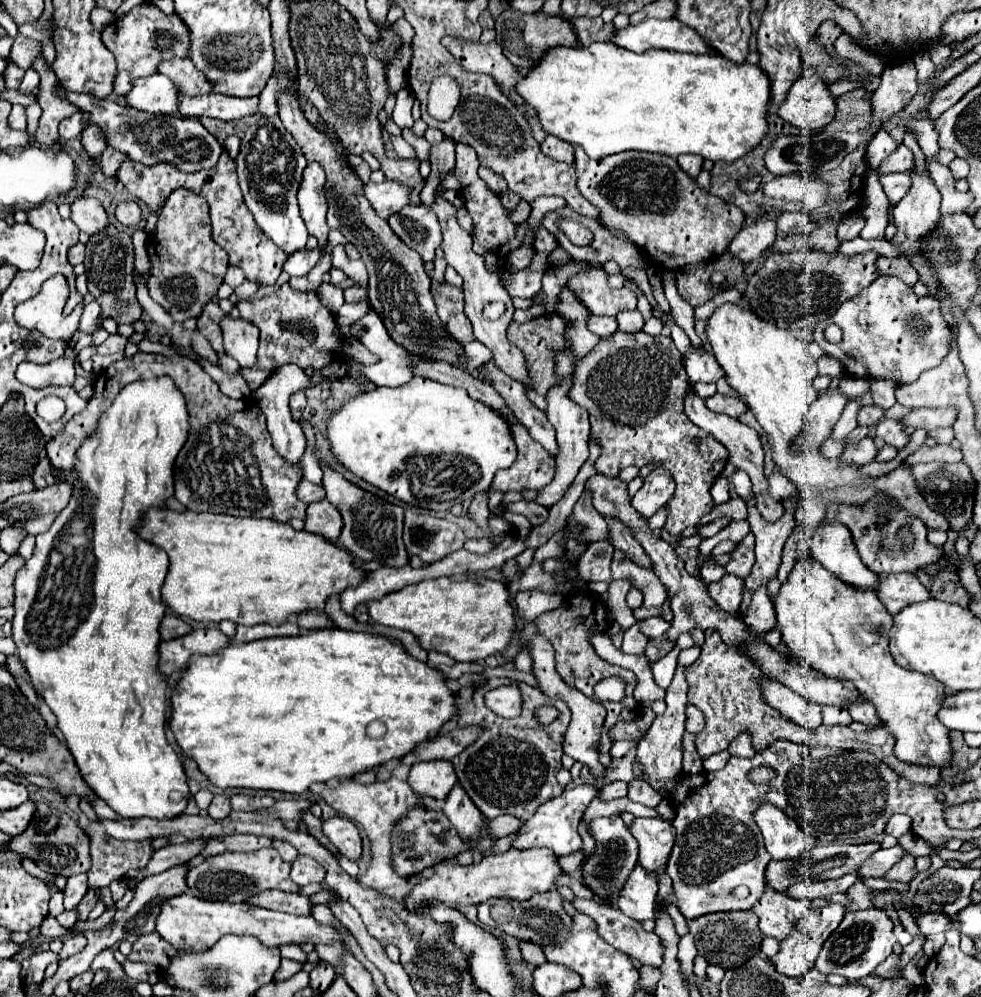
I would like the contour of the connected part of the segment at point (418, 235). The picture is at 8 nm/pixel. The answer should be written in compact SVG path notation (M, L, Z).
M404 206L388 218L394 234L422 256L422 262L434 262L434 252L442 242L436 214L426 206Z

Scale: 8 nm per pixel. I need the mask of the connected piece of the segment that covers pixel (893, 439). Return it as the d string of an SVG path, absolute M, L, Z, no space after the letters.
M890 418L880 420L880 424L876 426L876 436L880 436L886 444L892 444L896 448L904 448L910 442L910 436L904 432L902 422Z

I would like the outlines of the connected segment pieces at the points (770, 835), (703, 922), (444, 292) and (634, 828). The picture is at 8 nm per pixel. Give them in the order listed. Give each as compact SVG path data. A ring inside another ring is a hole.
M760 804L754 812L754 822L758 824L766 842L766 850L774 860L800 858L814 846L814 840L808 838L796 826L796 822L776 806Z
M716 912L716 914L706 914L696 920L688 920L688 930L694 934L698 954L706 958L708 964L718 964L724 970L742 966L748 962L748 958L754 958L760 954L760 942L762 942L762 932L758 928L758 918L748 912Z
M432 282L432 292L434 292L436 306L438 306L438 316L444 322L446 330L462 344L476 340L472 334L472 324L468 322L468 316L464 314L462 288L450 286L446 282L442 284Z
M634 818L628 830L638 842L638 862L646 870L664 870L668 854L674 846L674 826L666 820Z

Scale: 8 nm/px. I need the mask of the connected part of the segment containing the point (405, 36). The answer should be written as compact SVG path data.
M400 18L400 20L394 22L394 30L398 30L402 42L410 42L412 36L414 36L414 28L412 28L404 18Z

